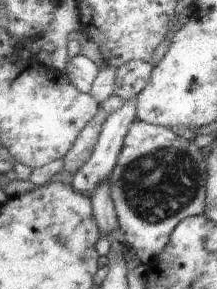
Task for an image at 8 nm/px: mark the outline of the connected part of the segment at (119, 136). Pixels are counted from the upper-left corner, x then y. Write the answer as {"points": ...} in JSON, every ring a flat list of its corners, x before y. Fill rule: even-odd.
{"points":[[137,98,126,100,117,112,109,115,91,160,72,175,71,183,75,190,92,198,95,188,110,179,117,166,119,153,125,146,129,128,137,119]]}

